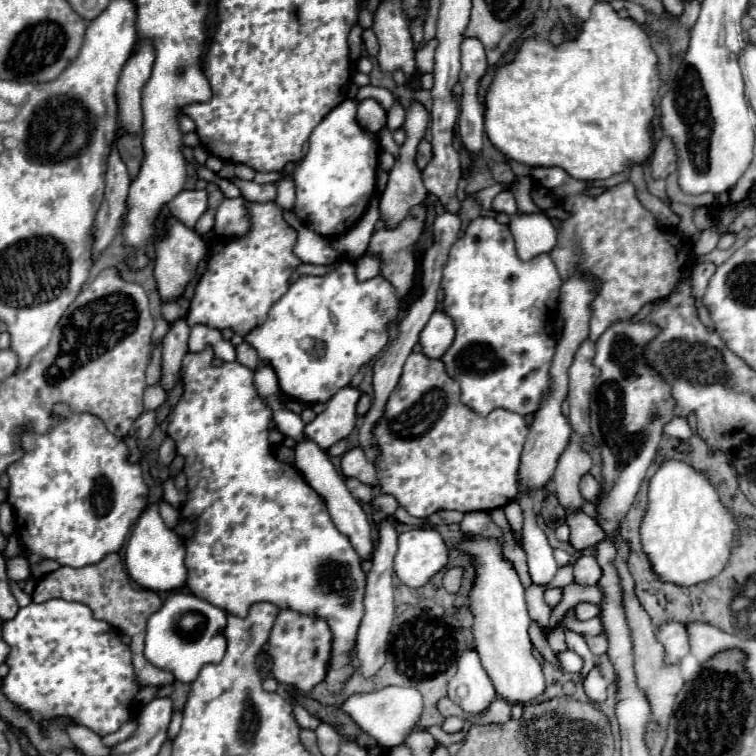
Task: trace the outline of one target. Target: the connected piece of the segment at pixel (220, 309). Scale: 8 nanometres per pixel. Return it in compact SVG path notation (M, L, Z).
M245 201L245 209L247 209L247 217L249 217L249 225L251 229L245 235L239 237L213 237L209 239L209 261L207 261L207 269L201 275L195 293L193 293L193 301L189 307L189 315L187 315L187 323L189 325L197 325L197 323L205 323L211 325L215 329L225 329L231 327L235 333L239 335L247 335L253 327L261 325L267 319L267 313L271 309L271 305L281 299L281 295L285 295L287 287L289 287L289 277L291 271L301 263L295 255L293 255L293 245L295 245L295 237L297 231L291 229L285 219L283 219L283 211L273 203L253 203L253 201Z

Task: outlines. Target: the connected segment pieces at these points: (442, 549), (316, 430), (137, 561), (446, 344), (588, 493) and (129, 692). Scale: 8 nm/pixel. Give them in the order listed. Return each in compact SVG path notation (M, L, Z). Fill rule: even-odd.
M413 529L399 535L395 575L407 587L423 587L447 563L447 545L433 529Z
M343 387L329 399L323 413L305 427L305 435L313 439L321 449L329 449L333 443L345 439L357 423L357 401L361 391L357 387Z
M157 503L147 505L147 509L139 515L133 531L129 535L125 547L125 563L131 579L149 591L173 591L185 585L187 569L185 569L185 545L183 539L165 527L163 519L159 517Z
M435 311L425 329L421 331L419 343L427 357L439 359L443 353L447 353L453 339L455 339L455 327L451 317L447 317L443 311Z
M585 475L585 477L581 479L581 495L583 495L587 501L595 503L595 501L599 499L599 489L603 489L603 485L601 485L593 475Z
M51 599L45 603L21 607L15 619L3 623L3 639L11 647L7 657L9 675L3 679L3 693L35 719L71 717L75 723L85 725L99 735L107 735L117 731L119 725L133 715L131 699L141 689L141 685L135 683L131 651L121 641L121 637L111 631L109 623L91 615L87 605Z

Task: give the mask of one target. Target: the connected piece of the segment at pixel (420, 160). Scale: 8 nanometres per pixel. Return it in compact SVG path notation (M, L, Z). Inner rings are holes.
M421 141L421 145L419 145L419 153L417 153L417 167L419 167L419 169L425 169L427 163L431 161L431 157L433 157L431 143L429 143L429 141Z

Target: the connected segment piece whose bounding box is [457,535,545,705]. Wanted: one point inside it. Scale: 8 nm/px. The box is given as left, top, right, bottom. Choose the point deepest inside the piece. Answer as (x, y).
(501, 621)

